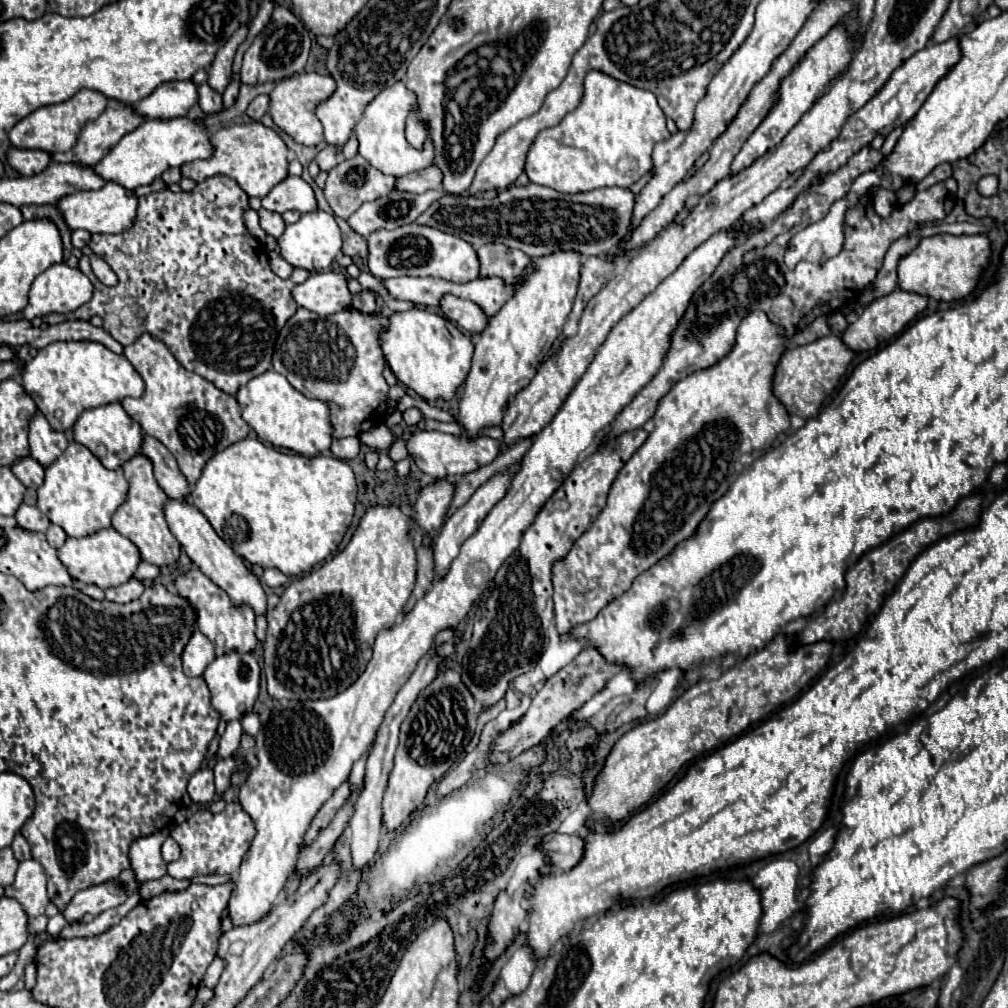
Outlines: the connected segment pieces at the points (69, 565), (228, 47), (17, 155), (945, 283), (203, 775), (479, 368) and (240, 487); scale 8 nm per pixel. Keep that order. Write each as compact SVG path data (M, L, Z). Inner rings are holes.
M103 528L85 538L67 538L65 544L59 548L59 560L65 564L67 572L75 580L95 584L105 590L127 582L133 576L137 564L141 562L141 556L137 546L133 546L133 542L121 536L115 528Z
M243 24L243 26L227 40L227 44L217 50L217 56L215 56L213 64L211 64L209 70L207 70L207 74L209 74L209 80L207 80L207 82L209 82L209 86L211 86L213 90L217 90L219 94L221 94L221 92L225 90L225 86L229 84L235 52L237 52L239 44L245 42L247 32L249 32L249 28L247 28L247 24Z
M11 148L7 154L7 162L13 170L17 170L21 176L33 176L41 170L45 170L51 162L51 156L43 150L21 150Z
M937 234L921 240L921 244L917 244L917 248L909 252L909 256L901 258L901 264L897 266L897 284L905 292L927 296L937 302L961 300L973 292L981 268L987 266L989 256L991 256L991 244L985 234L975 236Z
M201 768L187 786L187 792L195 804L209 804L215 798L215 786L213 786L213 770Z
M553 252L549 256L541 256L533 260L533 270L519 284L515 294L501 306L501 310L489 320L487 328L479 334L475 342L475 354L471 362L471 372L465 380L465 390L459 402L459 422L463 426L463 436L479 436L479 432L487 426L499 426L503 420L503 412L507 404L515 398L515 394L525 388L535 376L537 368L545 360L547 350L557 340L561 326L565 324L579 286L579 272L583 266L583 256L579 252Z
M243 438L231 446L227 446L223 452L215 454L203 468L203 474L201 478L197 480L195 488L191 490L189 494L189 500L195 508L199 508L205 518L211 522L213 530L241 556L245 558L247 562L251 564L259 564L261 568L279 568L283 574L289 574L289 576L297 576L305 570L311 570L315 564L323 562L329 554L333 554L337 550L337 546L341 544L347 528L351 526L351 520L353 520L353 512L355 512L355 496L357 496L357 484L355 484L355 474L353 470L339 458L333 458L333 456L301 456L301 454L285 454L285 452L279 452L275 450L273 446L265 446L263 442L259 440L253 440L253 438Z

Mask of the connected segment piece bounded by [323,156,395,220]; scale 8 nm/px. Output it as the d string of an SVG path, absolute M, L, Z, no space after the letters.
M355 156L355 158L343 160L333 170L329 170L323 194L325 194L325 200L329 202L331 210L335 212L335 216L347 220L363 202L371 202L371 200L375 200L379 196L385 196L387 192L393 190L393 186L395 186L393 176L385 176L383 172L373 168L365 158Z

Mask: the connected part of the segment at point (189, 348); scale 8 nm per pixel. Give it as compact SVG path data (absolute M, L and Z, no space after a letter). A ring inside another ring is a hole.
M211 176L199 182L191 192L161 190L141 196L131 228L121 234L93 234L89 242L89 248L119 276L119 284L115 288L101 284L91 270L89 258L81 256L79 270L89 276L95 286L91 300L69 314L47 314L43 322L57 324L65 318L91 320L93 316L101 316L103 328L123 346L133 344L147 332L155 340L165 342L177 362L187 370L203 376L219 390L235 394L251 378L271 370L271 354L279 330L297 310L291 288L311 276L303 268L295 268L287 280L273 274L265 244L257 242L245 226L245 210L249 210L249 196L227 176Z

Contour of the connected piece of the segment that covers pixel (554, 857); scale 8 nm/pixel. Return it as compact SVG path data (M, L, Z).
M551 834L549 842L541 842L539 850L545 858L551 860L551 864L563 872L573 870L585 852L585 840L581 836L569 836L569 834Z

